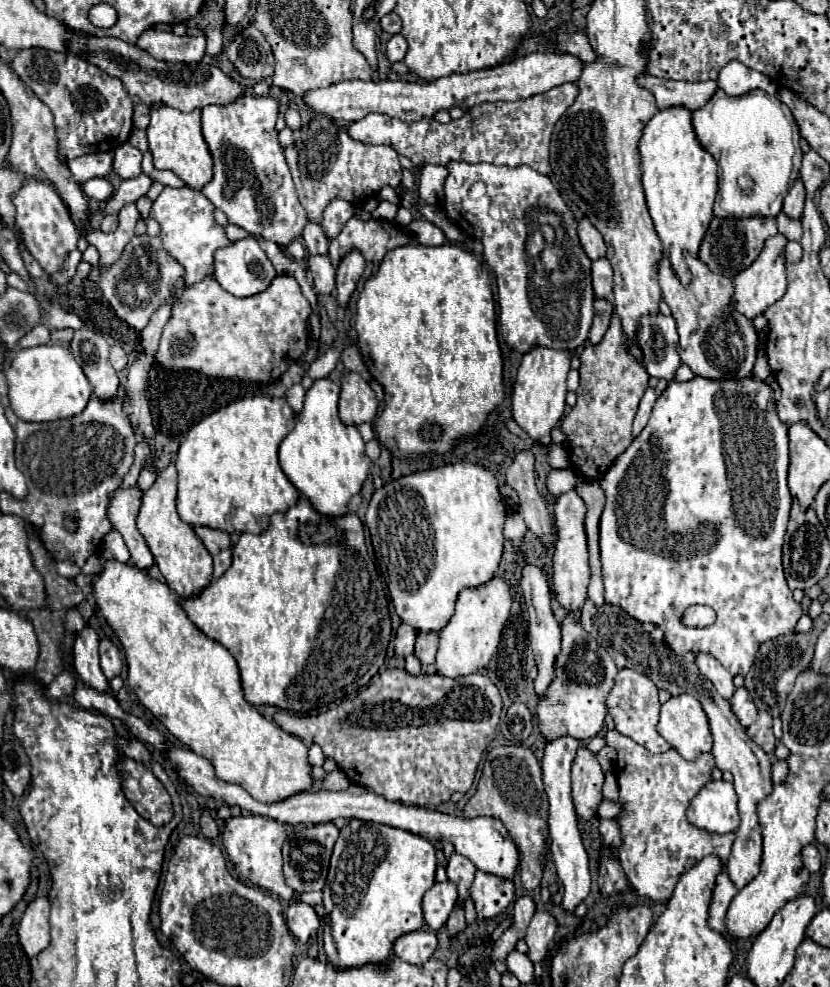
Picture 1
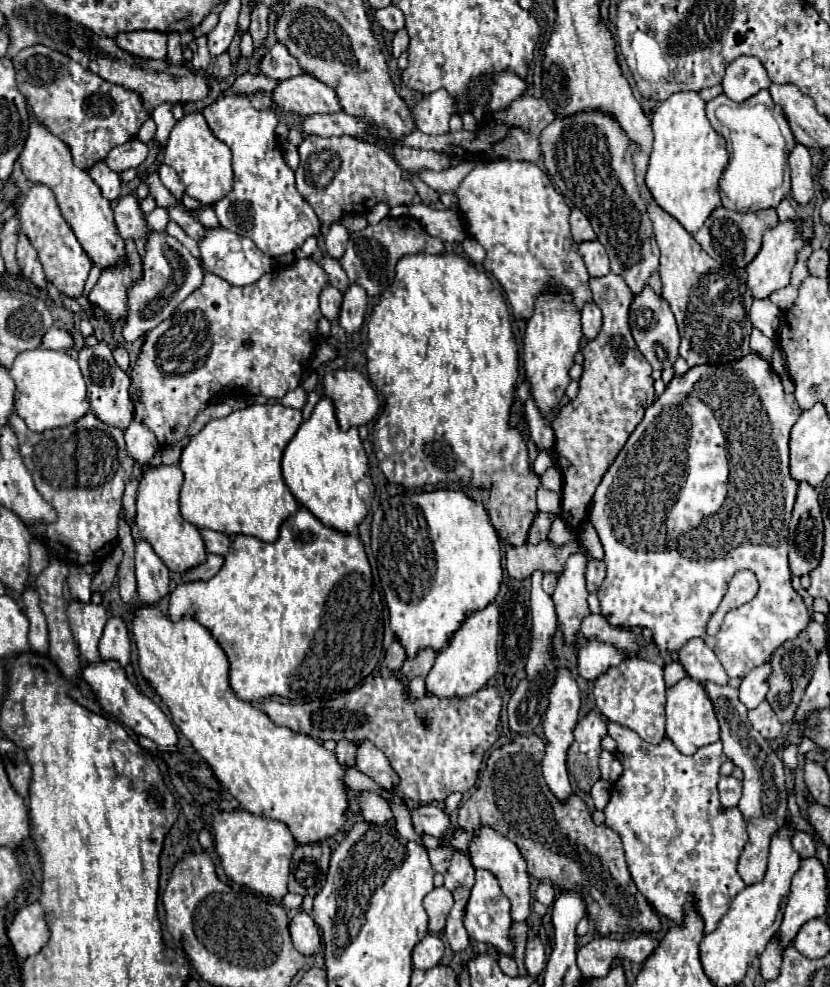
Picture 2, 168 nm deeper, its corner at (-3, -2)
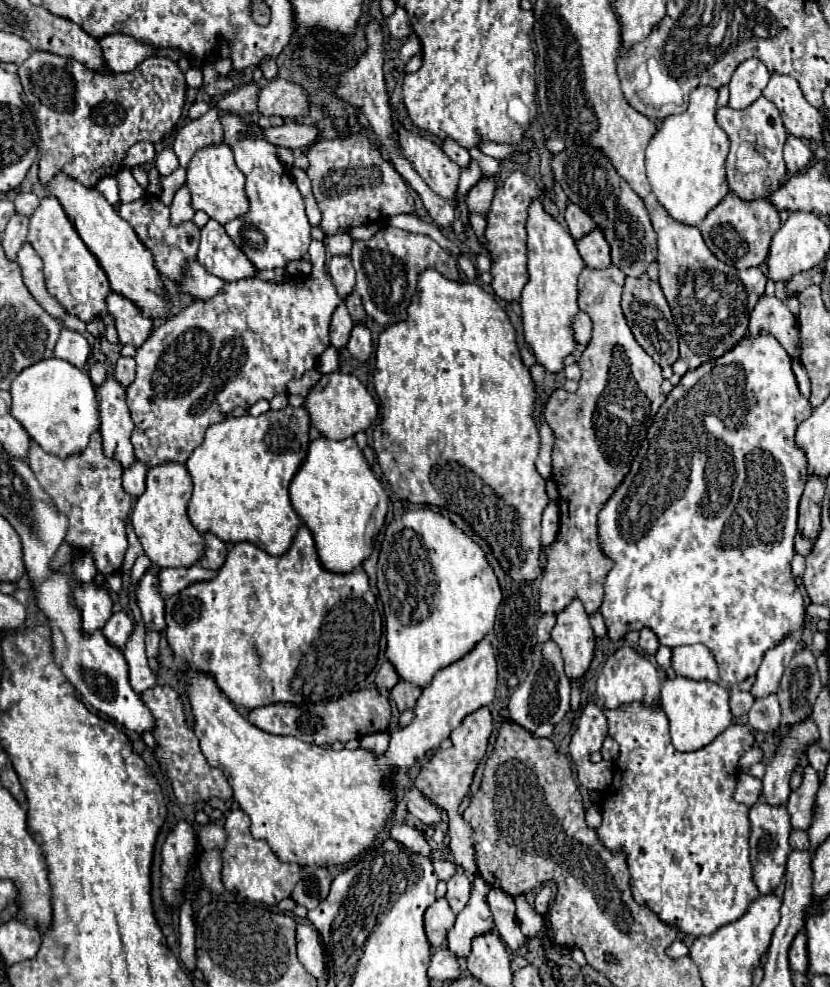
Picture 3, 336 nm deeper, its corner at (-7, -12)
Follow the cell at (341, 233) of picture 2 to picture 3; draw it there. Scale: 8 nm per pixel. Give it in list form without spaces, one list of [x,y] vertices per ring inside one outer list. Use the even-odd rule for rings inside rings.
[[[332,256],[330,264],[328,264],[328,272],[338,290],[338,296],[340,298],[348,296],[348,292],[352,292],[352,288],[354,288],[354,266],[352,266],[350,258],[348,256]]]

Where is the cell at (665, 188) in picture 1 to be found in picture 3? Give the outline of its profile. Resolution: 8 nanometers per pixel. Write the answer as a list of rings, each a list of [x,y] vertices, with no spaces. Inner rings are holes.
[[[700,86],[692,90],[686,112],[664,118],[646,148],[646,172],[652,192],[666,212],[686,226],[698,226],[728,194],[726,156],[730,140],[714,120],[716,98],[718,92],[714,88]]]

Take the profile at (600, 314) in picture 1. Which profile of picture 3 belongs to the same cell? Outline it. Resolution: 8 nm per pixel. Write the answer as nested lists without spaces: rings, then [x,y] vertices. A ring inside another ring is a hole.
[[[578,312],[576,320],[574,320],[574,336],[576,342],[586,346],[592,338],[592,318],[586,312]]]

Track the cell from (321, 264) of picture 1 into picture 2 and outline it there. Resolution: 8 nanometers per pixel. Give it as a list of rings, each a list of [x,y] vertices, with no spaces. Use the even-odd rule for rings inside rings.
[[[326,286],[320,294],[320,308],[324,318],[328,318],[330,322],[336,320],[340,314],[340,304],[342,304],[342,292],[334,286]]]

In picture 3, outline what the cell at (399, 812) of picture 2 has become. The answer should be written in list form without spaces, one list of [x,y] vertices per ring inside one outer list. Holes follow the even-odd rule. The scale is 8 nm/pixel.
[[[432,858],[432,866],[434,866],[434,870],[436,870],[438,880],[450,880],[450,878],[456,874],[456,866],[454,866],[454,862],[450,862],[450,860]]]

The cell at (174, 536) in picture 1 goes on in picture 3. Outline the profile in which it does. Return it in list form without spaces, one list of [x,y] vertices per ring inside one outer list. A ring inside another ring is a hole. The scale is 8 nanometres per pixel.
[[[160,464],[148,468],[146,490],[132,510],[132,526],[146,556],[158,568],[190,568],[204,556],[204,538],[186,516],[190,496],[192,480],[182,464]]]

